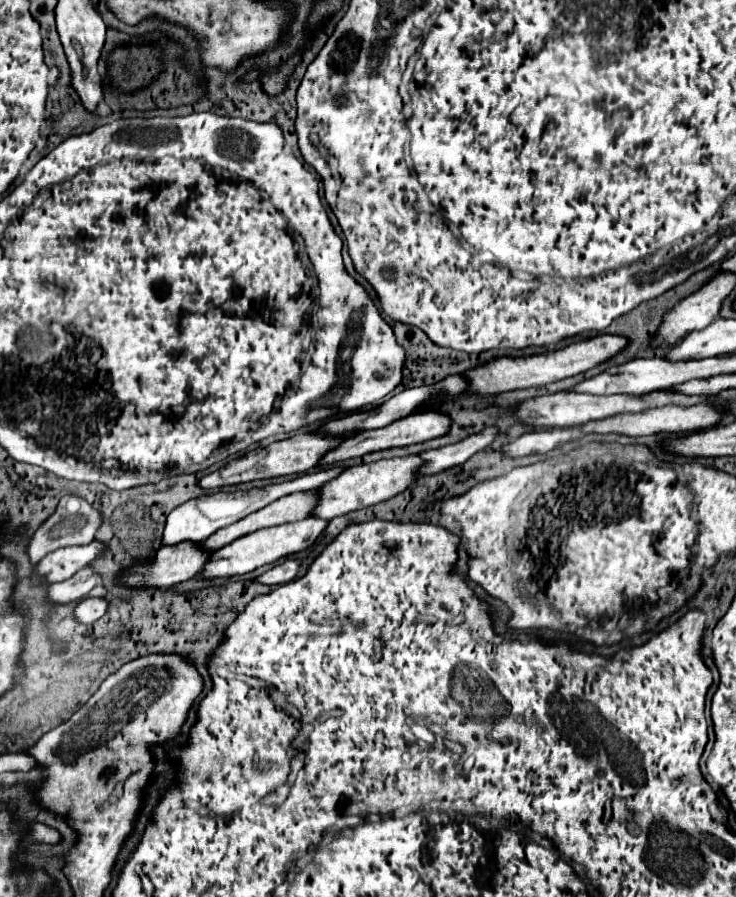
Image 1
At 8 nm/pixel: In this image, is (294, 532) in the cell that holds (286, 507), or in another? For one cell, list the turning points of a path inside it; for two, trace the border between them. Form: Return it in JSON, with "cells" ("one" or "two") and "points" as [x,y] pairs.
{"cells":"two","points":[[239,539],[262,529],[277,527],[286,523],[295,523],[309,516]]}

